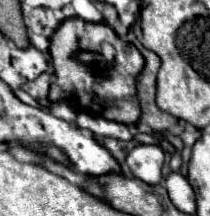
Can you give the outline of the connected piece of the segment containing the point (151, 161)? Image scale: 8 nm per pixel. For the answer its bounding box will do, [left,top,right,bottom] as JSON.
[127,145,163,185]

